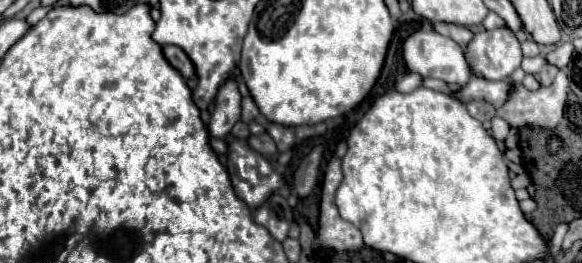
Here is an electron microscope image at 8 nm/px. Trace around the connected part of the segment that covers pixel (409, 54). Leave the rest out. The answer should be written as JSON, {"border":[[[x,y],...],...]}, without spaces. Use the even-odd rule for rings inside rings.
{"border":[[[417,30],[415,34],[411,34],[403,44],[403,58],[411,72],[417,72],[425,78],[439,78],[455,88],[465,86],[473,78],[473,70],[469,70],[469,62],[465,60],[463,48],[455,40],[441,36],[435,30]]]}

